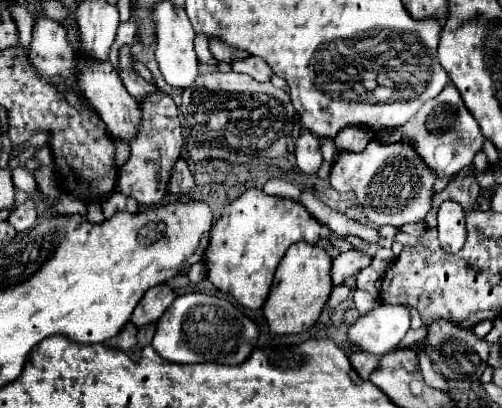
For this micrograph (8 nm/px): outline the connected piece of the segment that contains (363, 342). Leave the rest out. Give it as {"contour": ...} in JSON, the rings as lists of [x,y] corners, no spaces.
{"contour":[[[381,304],[363,314],[347,332],[349,344],[361,352],[383,356],[391,352],[409,330],[409,310],[403,306]]]}

